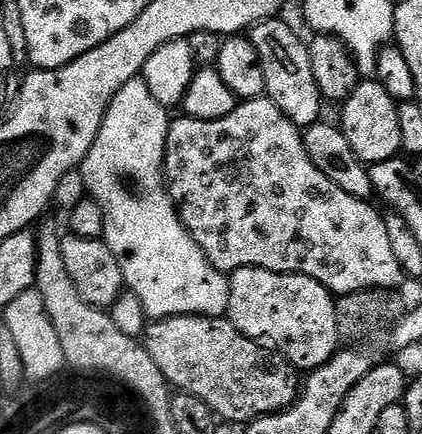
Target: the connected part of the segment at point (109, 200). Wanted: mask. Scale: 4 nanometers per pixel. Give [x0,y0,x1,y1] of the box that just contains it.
[82,77,231,320]

